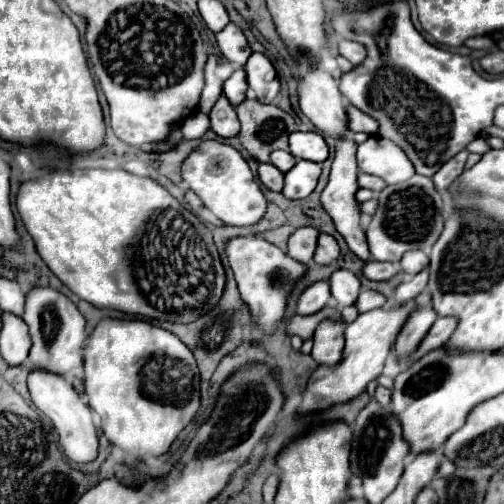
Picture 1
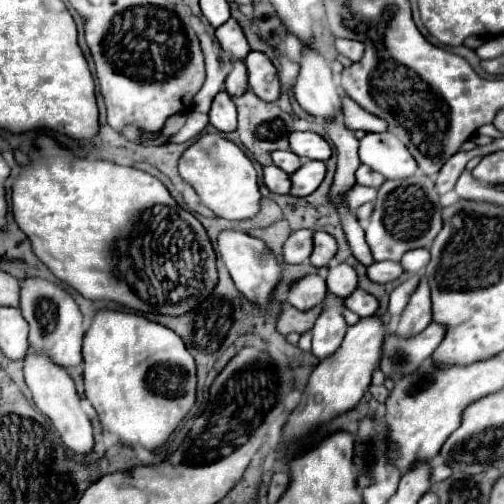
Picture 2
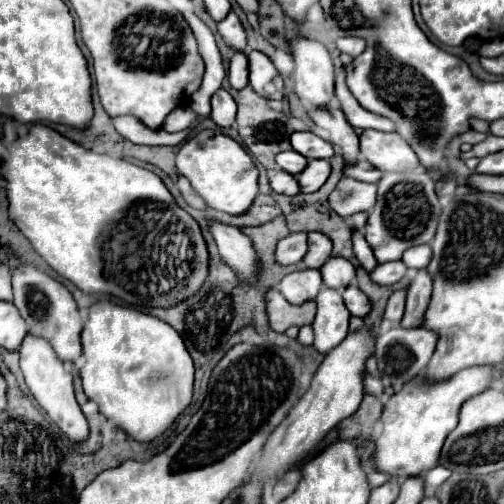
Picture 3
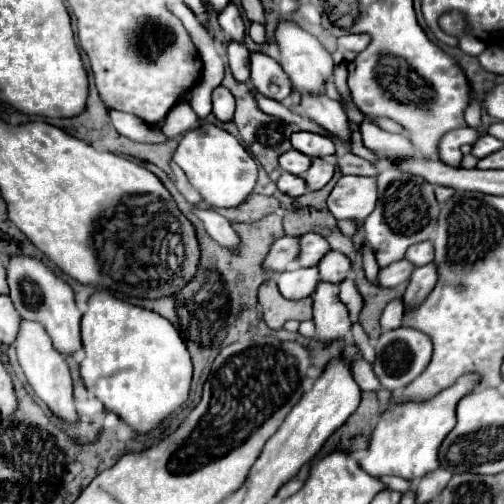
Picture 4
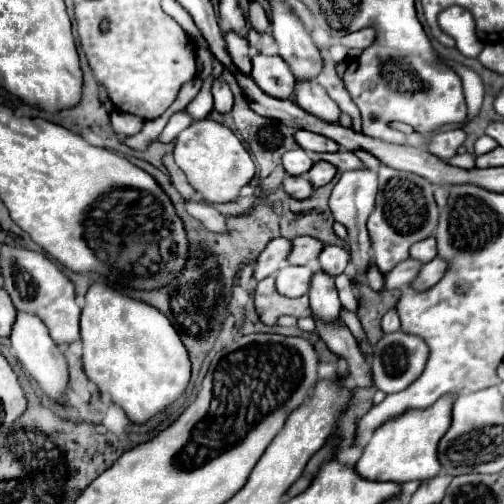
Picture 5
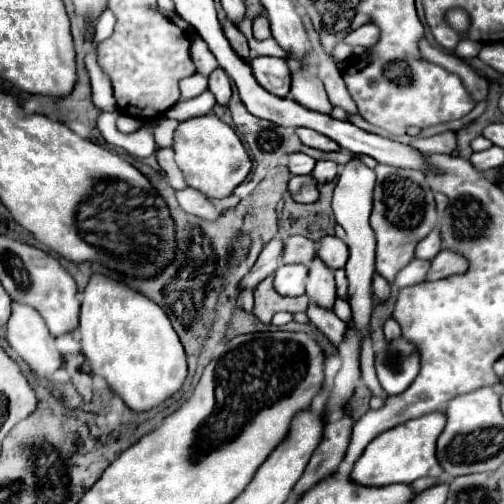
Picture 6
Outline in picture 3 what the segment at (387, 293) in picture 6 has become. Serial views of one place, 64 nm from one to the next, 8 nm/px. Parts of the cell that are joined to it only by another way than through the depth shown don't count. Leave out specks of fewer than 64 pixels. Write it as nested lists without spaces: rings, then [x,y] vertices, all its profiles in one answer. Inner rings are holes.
[[[354,230],[354,234],[352,234],[352,246],[354,246],[354,254],[356,254],[358,262],[362,264],[362,268],[364,268],[366,272],[370,272],[378,262],[376,262],[376,258],[372,256],[372,248],[368,246],[366,238],[364,238],[360,232],[356,232],[356,230]]]

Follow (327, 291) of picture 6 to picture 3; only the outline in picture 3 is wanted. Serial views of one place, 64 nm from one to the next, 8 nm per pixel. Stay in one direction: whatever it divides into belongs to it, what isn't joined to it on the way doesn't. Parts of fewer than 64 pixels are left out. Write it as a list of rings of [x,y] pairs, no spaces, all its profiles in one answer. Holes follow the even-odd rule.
[[[330,288],[320,290],[316,304],[318,304],[318,312],[316,312],[316,320],[312,322],[314,348],[320,354],[328,354],[348,336],[350,312],[344,306],[342,294]]]

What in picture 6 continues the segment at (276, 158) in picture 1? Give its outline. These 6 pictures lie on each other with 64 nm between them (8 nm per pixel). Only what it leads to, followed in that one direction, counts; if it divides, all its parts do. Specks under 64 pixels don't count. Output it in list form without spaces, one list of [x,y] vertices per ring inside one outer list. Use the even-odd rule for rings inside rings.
[[[294,152],[288,154],[288,170],[290,174],[310,174],[314,170],[316,160],[306,156],[304,152]]]

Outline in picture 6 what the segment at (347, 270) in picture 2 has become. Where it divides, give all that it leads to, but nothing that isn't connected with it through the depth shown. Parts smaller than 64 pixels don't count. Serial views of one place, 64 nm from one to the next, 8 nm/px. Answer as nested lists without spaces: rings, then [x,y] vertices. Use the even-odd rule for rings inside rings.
[[[324,236],[318,242],[318,256],[320,256],[320,260],[324,260],[324,264],[328,264],[328,268],[340,270],[340,268],[346,266],[348,248],[346,248],[346,244],[340,238]]]

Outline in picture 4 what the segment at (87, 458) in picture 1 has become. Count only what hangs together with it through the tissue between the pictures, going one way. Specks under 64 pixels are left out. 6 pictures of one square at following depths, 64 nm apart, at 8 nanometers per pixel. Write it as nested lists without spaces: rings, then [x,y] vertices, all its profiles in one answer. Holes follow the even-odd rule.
[[[22,320],[20,334],[18,334],[14,346],[16,346],[20,368],[24,370],[24,376],[28,380],[28,384],[32,386],[34,394],[52,410],[54,416],[58,416],[64,422],[76,424],[78,422],[78,412],[74,408],[72,376],[70,376],[70,370],[68,370],[68,362],[60,352],[56,352],[56,348],[52,346],[52,340],[44,332],[44,328],[40,328],[40,324],[36,324],[36,322]]]

